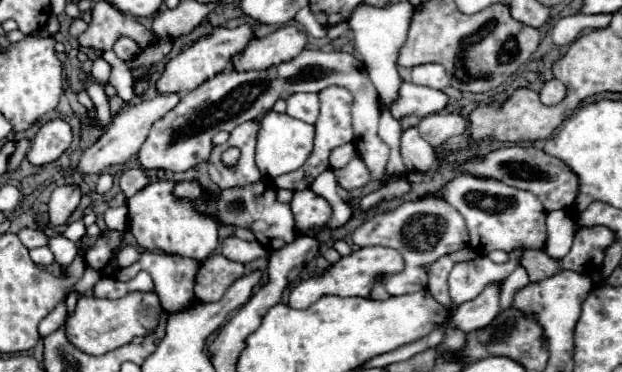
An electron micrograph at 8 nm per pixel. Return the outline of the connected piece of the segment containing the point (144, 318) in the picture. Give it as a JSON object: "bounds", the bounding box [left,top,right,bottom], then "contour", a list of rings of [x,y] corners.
{"bounds":[68,291,162,355],"contour":[[[154,291],[128,293],[122,299],[98,299],[94,295],[82,295],[78,299],[74,315],[68,319],[68,337],[78,349],[90,355],[102,355],[130,343],[134,337],[152,335],[162,319],[162,305]]]}

